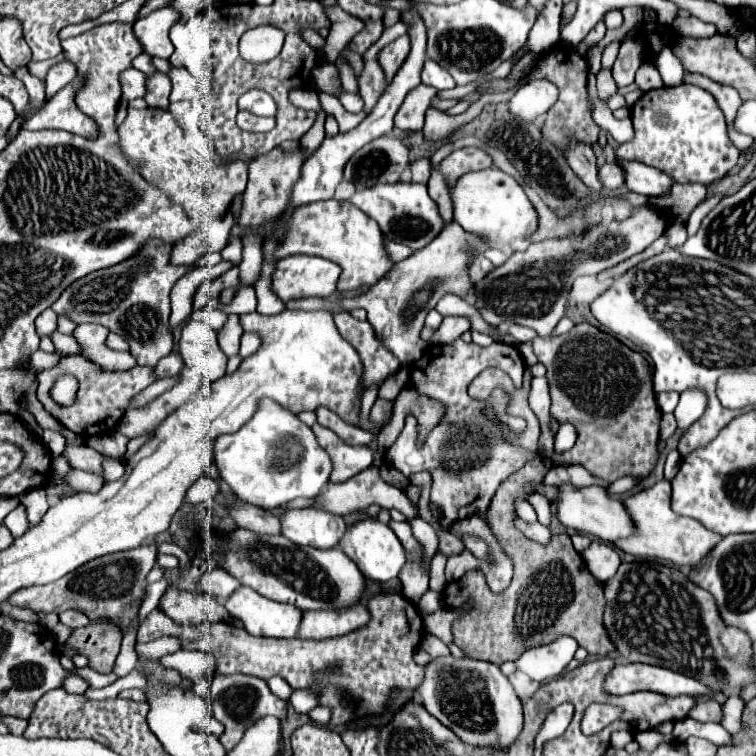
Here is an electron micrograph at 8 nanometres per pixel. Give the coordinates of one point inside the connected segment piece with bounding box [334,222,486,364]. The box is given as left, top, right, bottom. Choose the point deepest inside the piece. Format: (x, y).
(397, 305)

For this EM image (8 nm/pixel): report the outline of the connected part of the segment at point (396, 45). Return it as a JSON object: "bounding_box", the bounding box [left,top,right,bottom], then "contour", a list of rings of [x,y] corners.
{"bounding_box":[378,36,410,84],"contour":[[[400,36],[396,42],[388,44],[382,48],[382,52],[378,52],[378,64],[384,72],[384,78],[386,78],[386,84],[392,82],[394,74],[398,72],[398,68],[402,66],[402,62],[406,60],[410,52],[410,40],[408,36]]]}

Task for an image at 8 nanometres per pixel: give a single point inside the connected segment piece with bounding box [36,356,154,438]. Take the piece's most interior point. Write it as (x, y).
(104, 396)

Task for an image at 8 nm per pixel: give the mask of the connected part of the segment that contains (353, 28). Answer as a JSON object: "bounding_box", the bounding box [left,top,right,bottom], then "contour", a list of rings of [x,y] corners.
{"bounding_box":[320,4,362,64],"contour":[[[338,4],[324,6],[324,12],[328,14],[332,28],[330,28],[330,34],[328,34],[326,44],[320,50],[320,54],[326,62],[332,64],[334,58],[340,54],[340,50],[354,38],[354,34],[362,30],[362,20],[346,14]]]}

